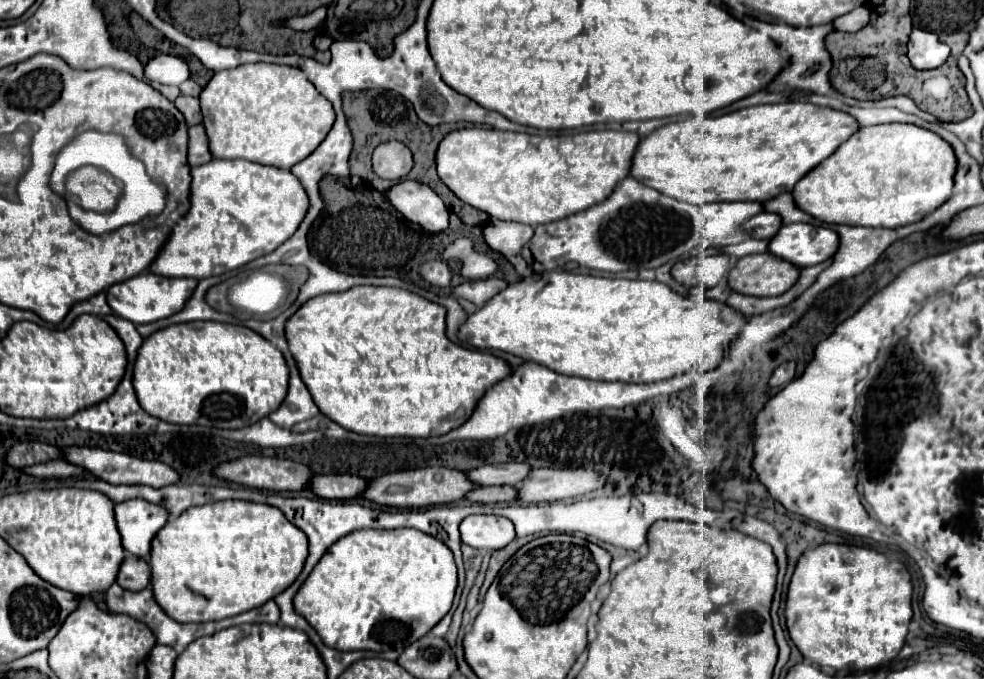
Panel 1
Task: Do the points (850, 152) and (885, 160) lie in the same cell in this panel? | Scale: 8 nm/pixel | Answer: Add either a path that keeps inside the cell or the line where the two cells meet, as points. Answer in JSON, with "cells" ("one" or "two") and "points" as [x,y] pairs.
{"cells":"one","points":[[864,162]]}

